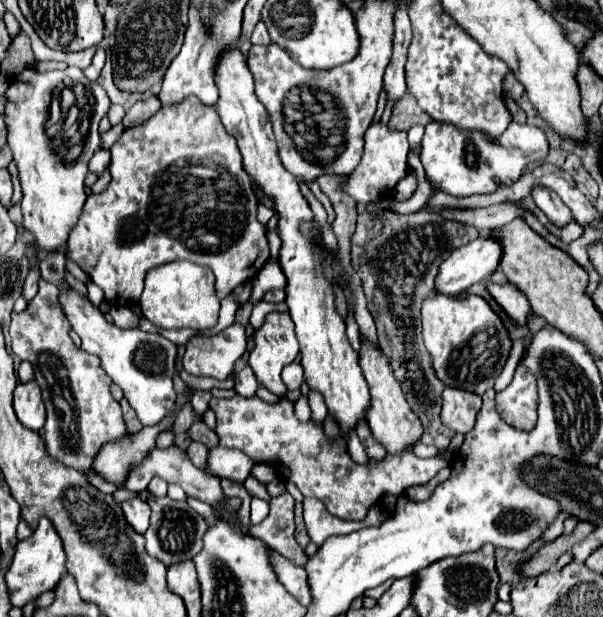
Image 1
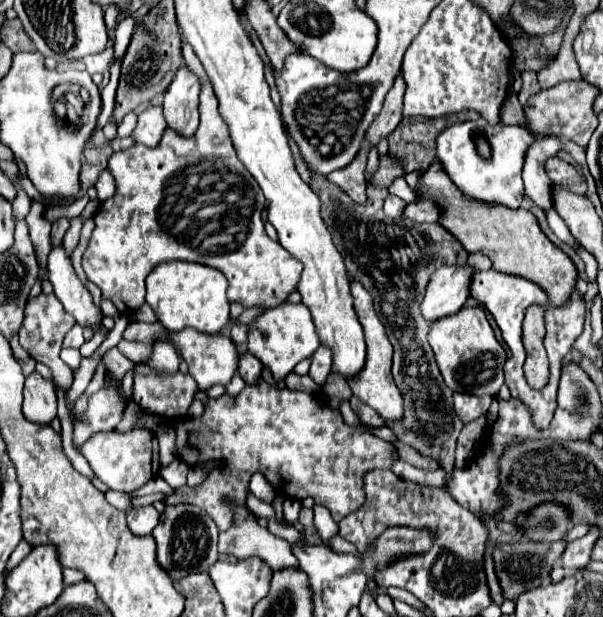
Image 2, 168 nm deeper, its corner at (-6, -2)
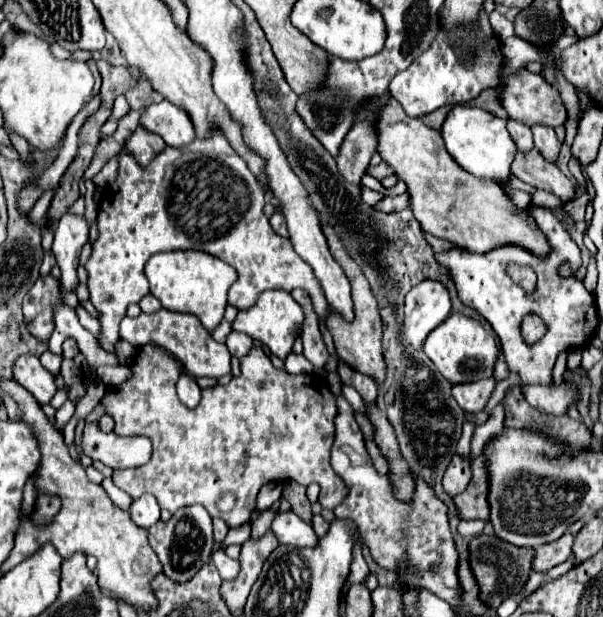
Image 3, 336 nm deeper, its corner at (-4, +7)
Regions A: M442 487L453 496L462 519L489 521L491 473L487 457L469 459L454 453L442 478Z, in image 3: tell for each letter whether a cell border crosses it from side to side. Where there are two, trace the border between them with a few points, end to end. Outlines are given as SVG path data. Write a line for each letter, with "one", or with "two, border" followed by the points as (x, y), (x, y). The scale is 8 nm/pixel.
A: two, border (471, 459), (469, 464), (471, 474), (469, 482), (463, 490), (453, 497)

